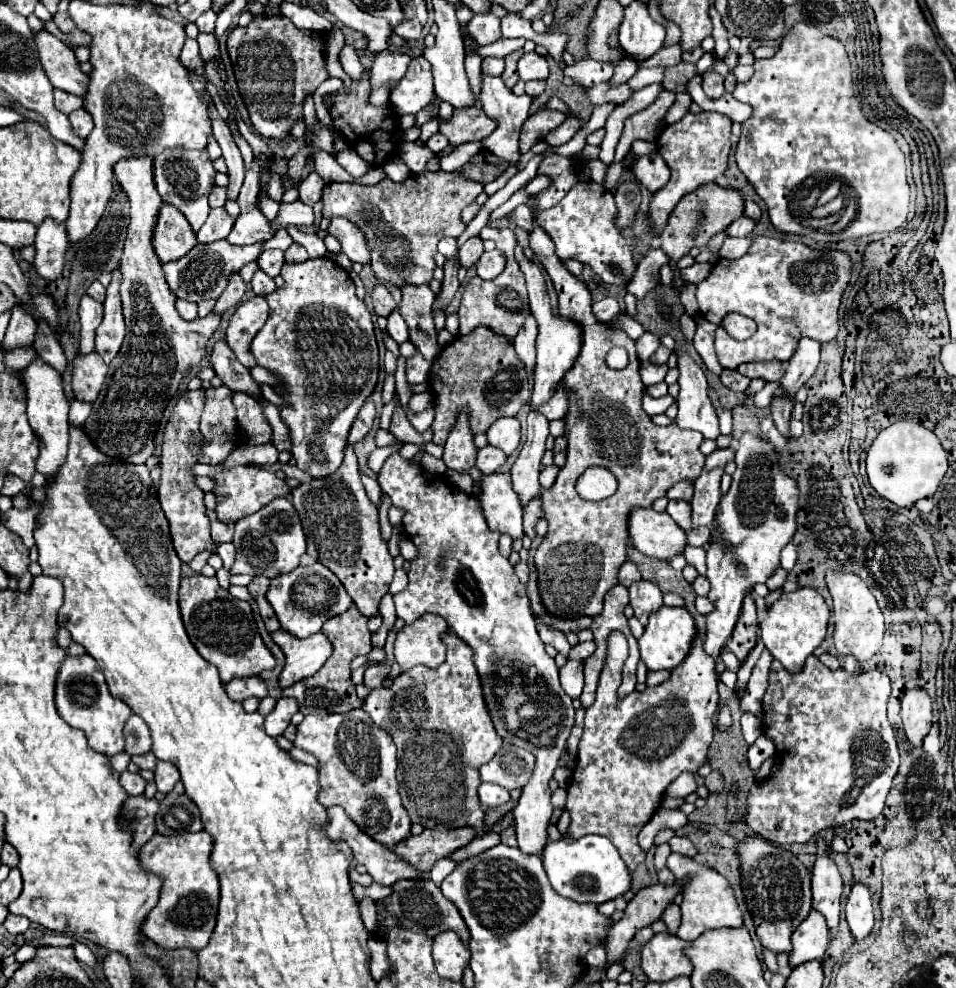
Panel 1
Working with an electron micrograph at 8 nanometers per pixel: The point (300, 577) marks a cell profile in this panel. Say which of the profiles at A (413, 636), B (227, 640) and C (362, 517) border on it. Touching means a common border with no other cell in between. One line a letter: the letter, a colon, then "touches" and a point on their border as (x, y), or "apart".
A: apart
B: apart
C: touches (338, 580)

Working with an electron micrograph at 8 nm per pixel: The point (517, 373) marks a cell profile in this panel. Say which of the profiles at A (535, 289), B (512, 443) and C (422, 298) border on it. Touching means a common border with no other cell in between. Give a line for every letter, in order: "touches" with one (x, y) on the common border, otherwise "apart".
A: touches (531, 393)
B: touches (499, 418)
C: touches (437, 356)

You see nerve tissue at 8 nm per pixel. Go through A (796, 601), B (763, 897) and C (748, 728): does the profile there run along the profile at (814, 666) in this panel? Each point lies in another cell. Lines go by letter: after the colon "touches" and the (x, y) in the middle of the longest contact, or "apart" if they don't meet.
A: touches (788, 669)
B: touches (766, 839)
C: touches (761, 727)

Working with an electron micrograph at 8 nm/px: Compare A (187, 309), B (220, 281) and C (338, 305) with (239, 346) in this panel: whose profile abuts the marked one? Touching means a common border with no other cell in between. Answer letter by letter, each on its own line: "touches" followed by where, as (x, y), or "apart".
A: apart
B: apart
C: touches (259, 330)

